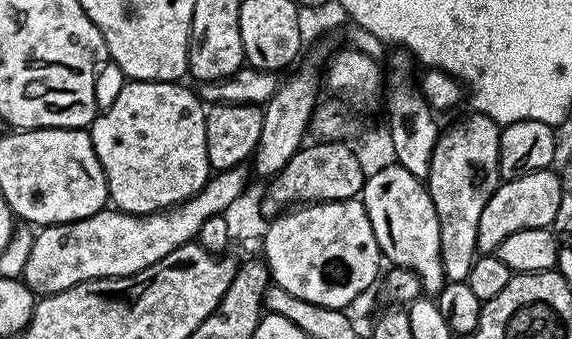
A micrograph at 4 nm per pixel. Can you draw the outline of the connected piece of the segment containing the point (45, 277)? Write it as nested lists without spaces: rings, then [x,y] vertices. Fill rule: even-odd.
[[[246,168],[221,169],[208,177],[207,186],[197,195],[180,205],[170,209],[161,209],[158,213],[120,213],[114,207],[104,207],[100,213],[94,213],[80,221],[70,221],[60,225],[44,225],[35,233],[33,251],[29,251],[29,263],[25,263],[25,271],[21,278],[24,285],[31,288],[36,295],[46,295],[65,291],[77,283],[94,281],[97,277],[128,277],[137,271],[145,271],[145,267],[153,267],[169,251],[177,251],[177,247],[192,244],[198,238],[201,227],[208,219],[213,219],[225,213],[229,203],[237,199],[248,188]]]

